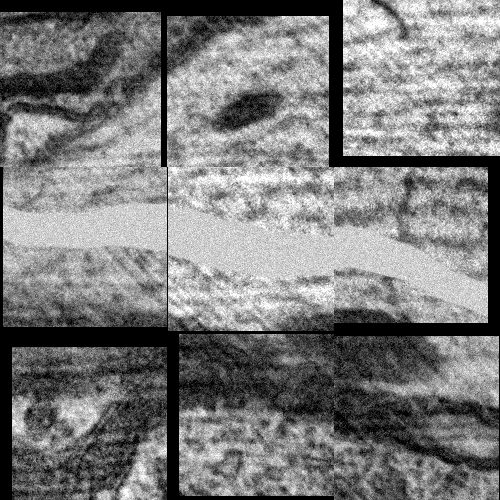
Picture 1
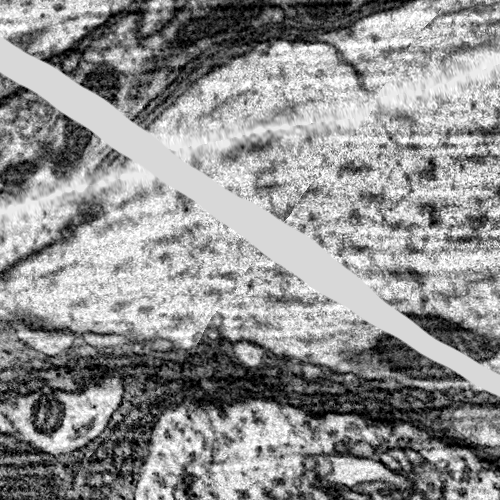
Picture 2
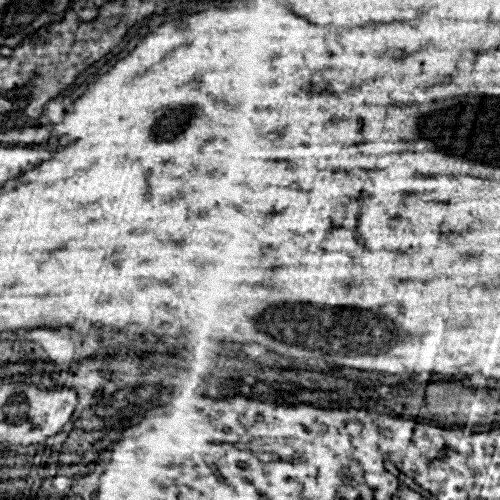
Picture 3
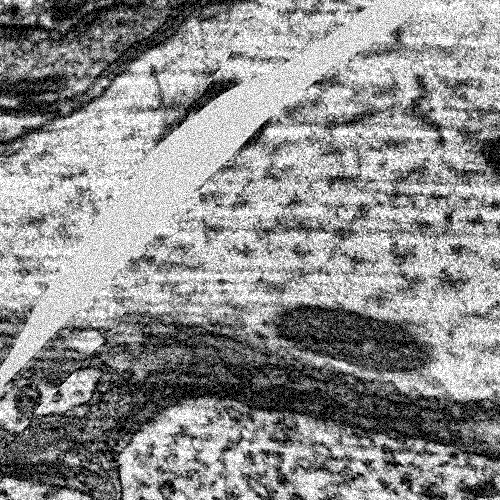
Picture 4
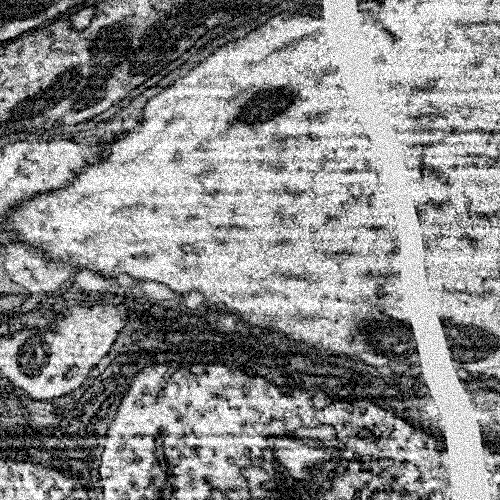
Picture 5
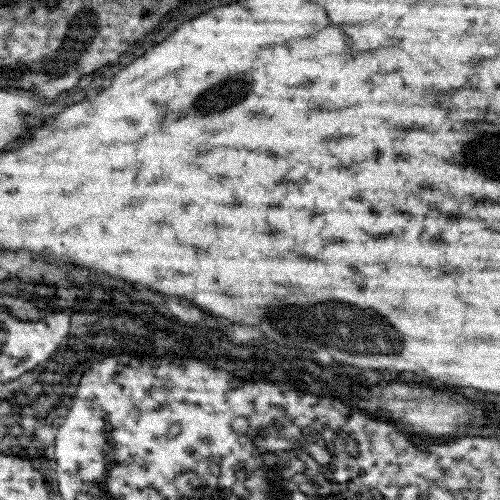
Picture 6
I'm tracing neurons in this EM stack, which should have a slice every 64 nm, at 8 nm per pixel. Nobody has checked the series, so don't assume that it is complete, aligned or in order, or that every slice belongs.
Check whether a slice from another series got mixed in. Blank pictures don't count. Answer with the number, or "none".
none

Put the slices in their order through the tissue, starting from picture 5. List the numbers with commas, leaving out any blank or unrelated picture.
5, 2, 6, 1, 3, 4

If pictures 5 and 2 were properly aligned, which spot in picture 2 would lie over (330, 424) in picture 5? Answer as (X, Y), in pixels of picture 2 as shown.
(367, 441)

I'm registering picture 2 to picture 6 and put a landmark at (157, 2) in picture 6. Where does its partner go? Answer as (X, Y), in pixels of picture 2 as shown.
(168, 55)

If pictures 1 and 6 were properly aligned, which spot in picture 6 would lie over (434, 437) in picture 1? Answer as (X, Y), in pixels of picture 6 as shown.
(389, 409)

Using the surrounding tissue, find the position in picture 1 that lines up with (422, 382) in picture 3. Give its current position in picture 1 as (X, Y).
(430, 411)

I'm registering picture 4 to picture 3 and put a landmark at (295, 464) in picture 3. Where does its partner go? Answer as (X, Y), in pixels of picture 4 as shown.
(329, 474)

